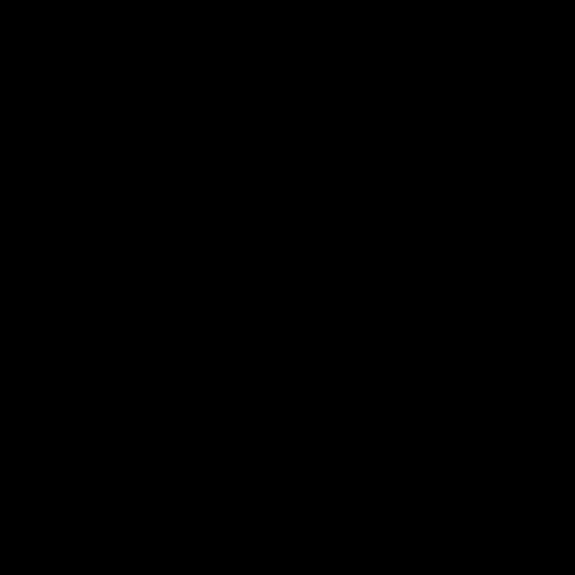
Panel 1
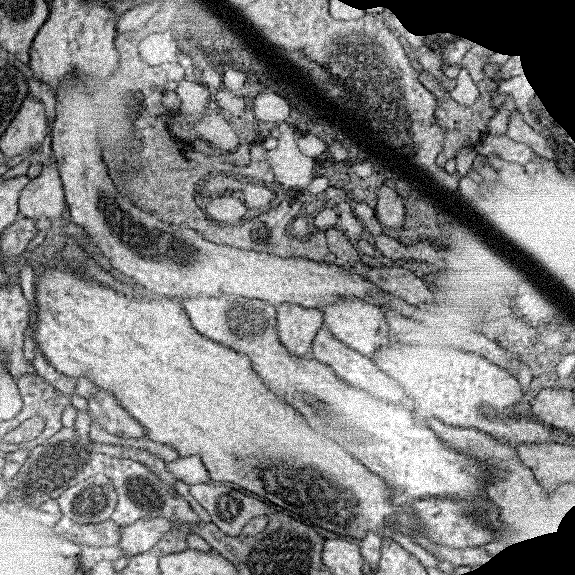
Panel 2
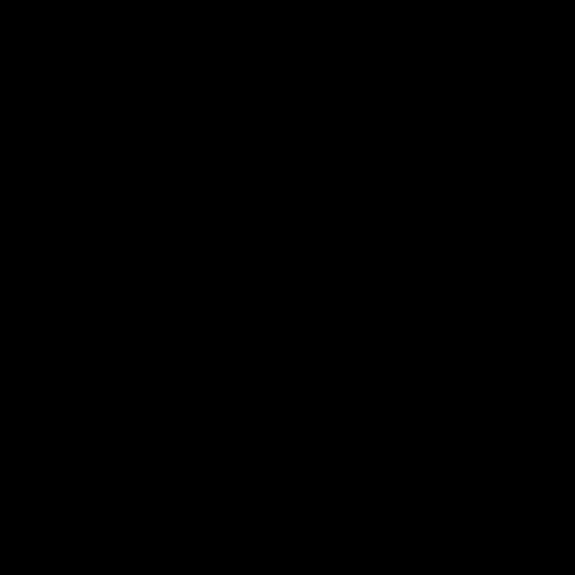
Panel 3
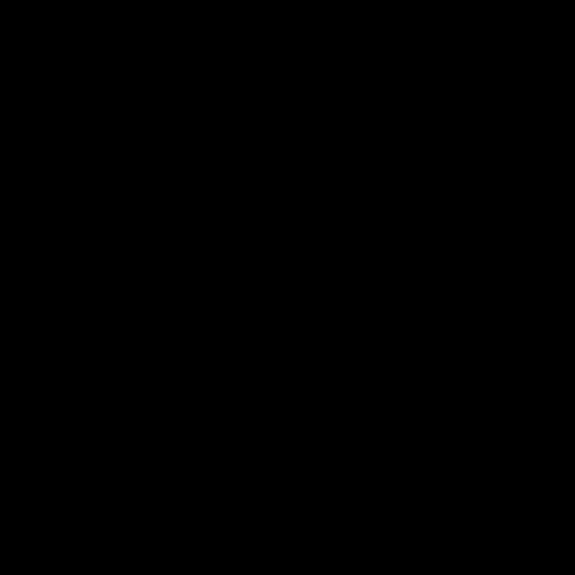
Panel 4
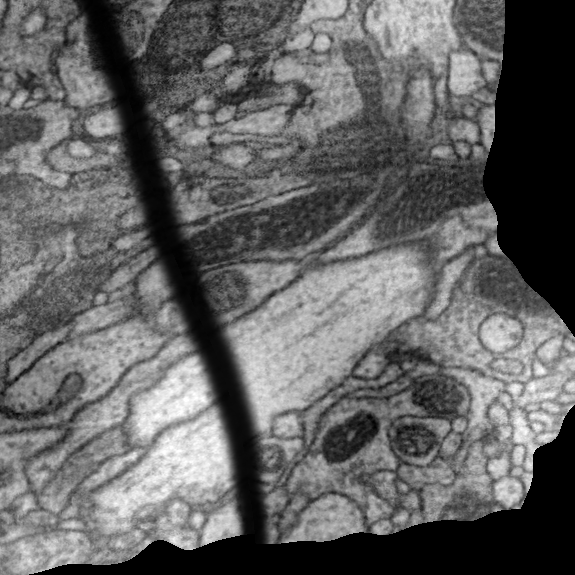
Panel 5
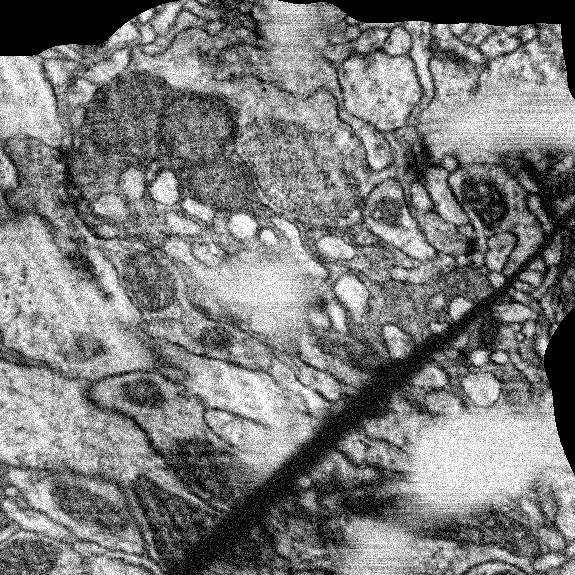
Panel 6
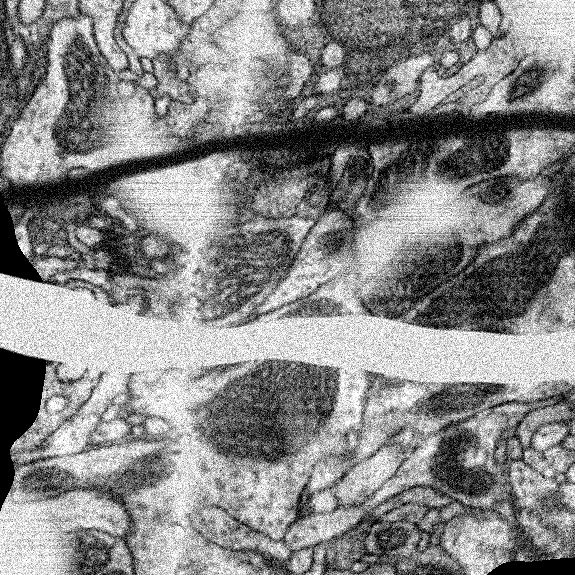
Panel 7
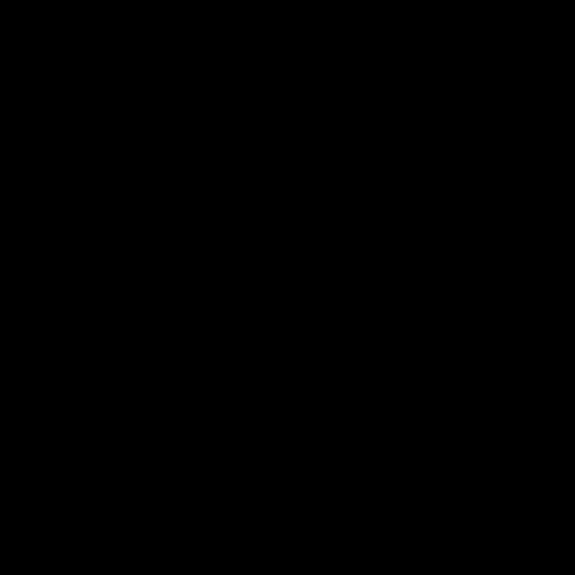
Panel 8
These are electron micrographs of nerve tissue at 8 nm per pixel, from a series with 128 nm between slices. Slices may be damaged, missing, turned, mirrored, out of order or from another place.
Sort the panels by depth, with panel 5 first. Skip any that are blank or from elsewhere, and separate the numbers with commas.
5, 2, 6, 7

